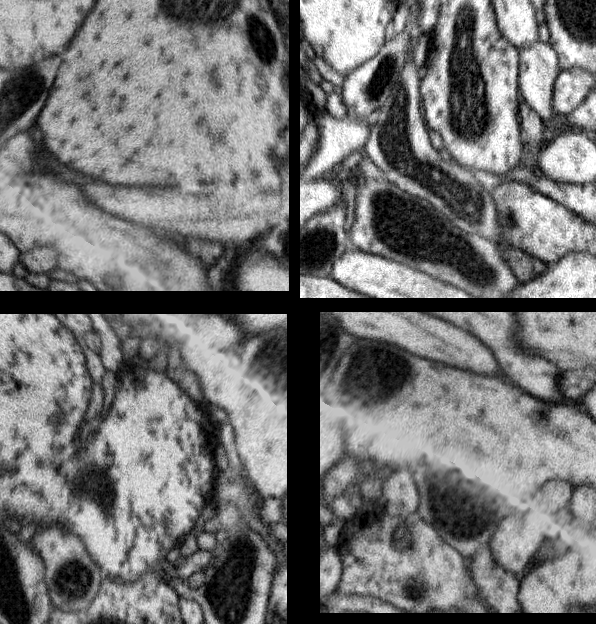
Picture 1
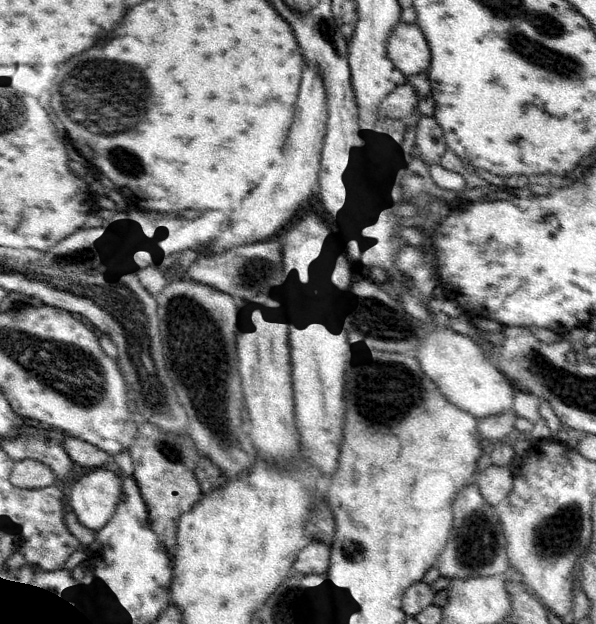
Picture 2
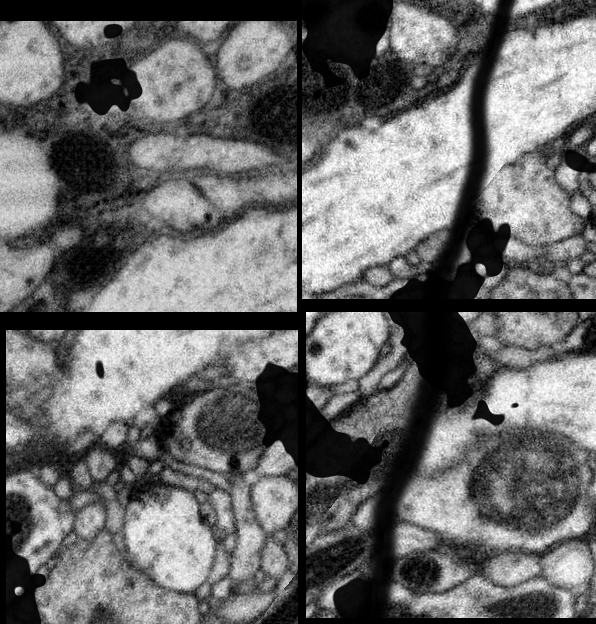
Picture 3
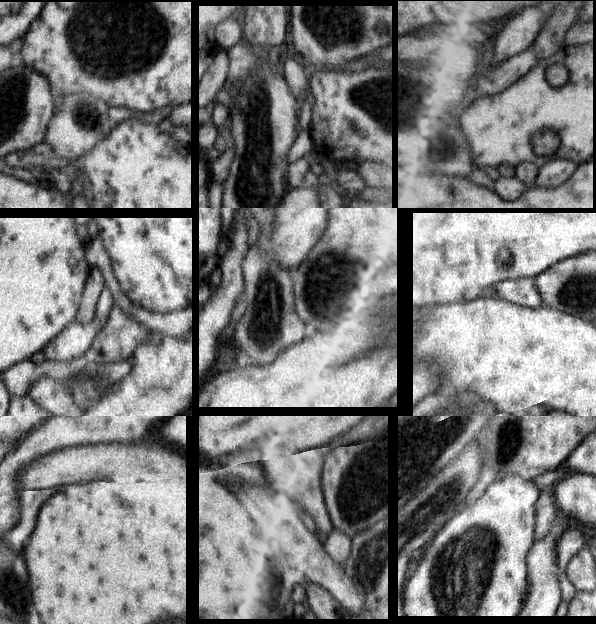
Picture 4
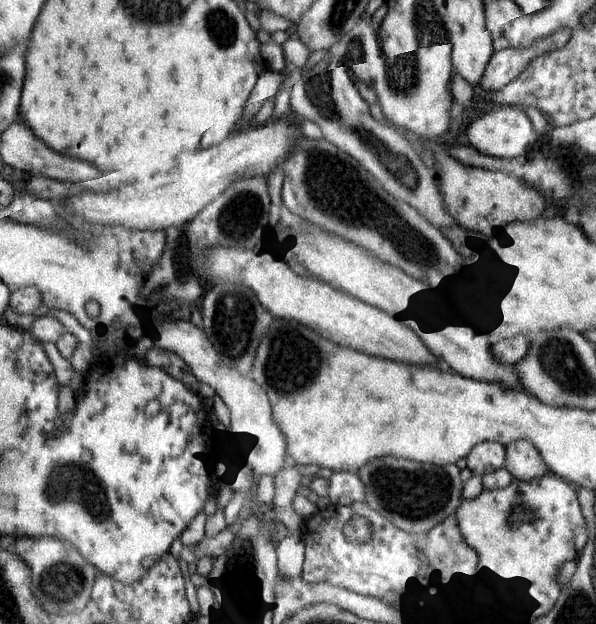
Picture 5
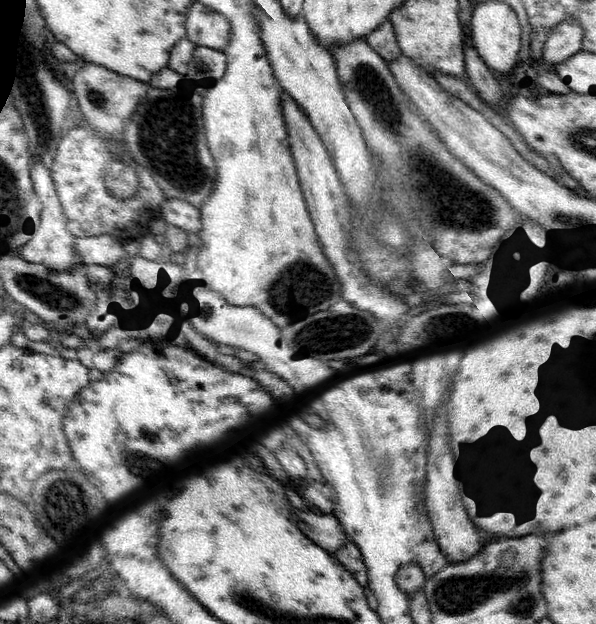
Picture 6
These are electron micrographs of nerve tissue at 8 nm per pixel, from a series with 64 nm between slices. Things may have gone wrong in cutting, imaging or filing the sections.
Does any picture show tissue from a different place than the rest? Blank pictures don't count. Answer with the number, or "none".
3

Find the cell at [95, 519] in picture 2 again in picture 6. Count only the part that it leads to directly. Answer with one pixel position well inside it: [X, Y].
[496, 33]

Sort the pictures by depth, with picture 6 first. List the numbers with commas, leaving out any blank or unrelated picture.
6, 5, 1, 2, 4

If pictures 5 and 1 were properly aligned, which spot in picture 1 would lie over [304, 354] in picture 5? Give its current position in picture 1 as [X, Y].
[386, 363]

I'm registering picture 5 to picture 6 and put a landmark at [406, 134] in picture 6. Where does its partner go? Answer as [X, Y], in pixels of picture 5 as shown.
[399, 227]

